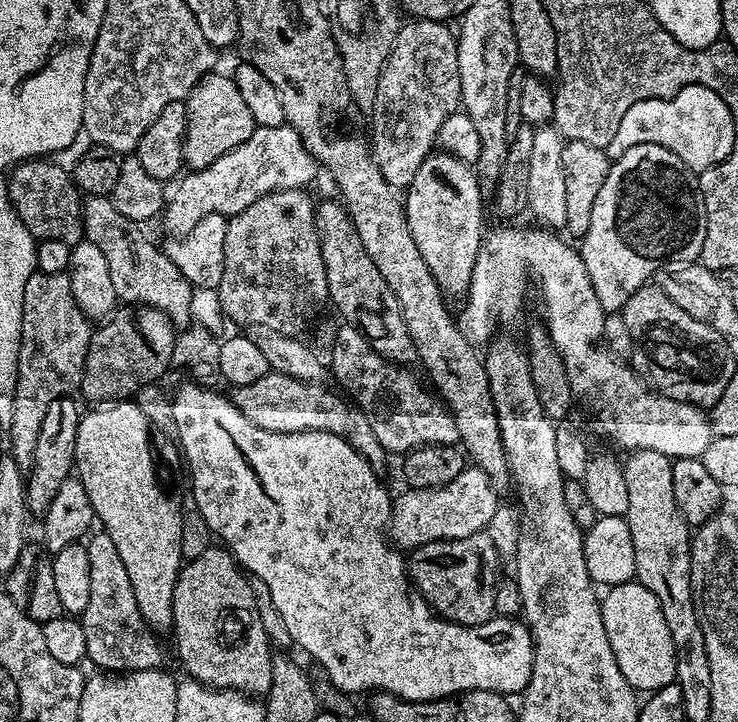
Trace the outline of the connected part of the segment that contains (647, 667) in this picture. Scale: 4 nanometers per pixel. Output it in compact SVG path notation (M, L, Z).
M629 582L609 587L600 600L600 613L618 670L622 670L622 678L626 678L637 693L651 694L662 686L676 683L676 651L670 629L666 626L666 618L662 618L658 598L654 598L644 584Z

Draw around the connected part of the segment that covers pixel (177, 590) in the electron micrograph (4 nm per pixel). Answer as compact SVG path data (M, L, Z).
M213 546L198 554L196 560L181 567L174 586L172 626L170 636L176 639L176 652L191 679L209 688L230 688L253 698L267 697L272 685L274 648L269 643L262 621L258 618L249 577L236 562L235 556L224 546Z

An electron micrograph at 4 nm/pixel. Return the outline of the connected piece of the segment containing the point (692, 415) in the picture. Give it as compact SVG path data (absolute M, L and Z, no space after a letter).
M496 228L485 235L476 261L474 272L463 301L464 309L458 312L458 323L462 334L473 346L484 346L493 339L496 319L508 324L520 316L524 308L524 295L528 292L528 276L540 287L540 296L544 299L543 323L548 329L548 337L554 342L558 354L564 363L564 369L570 380L572 395L600 423L600 428L620 448L628 448L629 453L638 450L658 450L658 454L671 456L673 460L682 458L700 458L714 438L712 423L701 409L674 398L666 398L659 392L653 392L625 361L617 359L602 343L604 340L604 308L594 294L590 274L586 274L586 264L582 262L579 251L567 244L567 239L559 240L559 235L532 228Z

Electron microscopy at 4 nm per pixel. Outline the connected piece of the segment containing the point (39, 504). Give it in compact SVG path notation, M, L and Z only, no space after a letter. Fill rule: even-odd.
M71 395L50 402L46 410L46 418L42 418L42 430L38 430L38 443L34 446L32 468L26 473L26 500L28 511L33 517L43 517L45 511L54 502L54 494L58 494L58 486L73 475L76 462L76 439L82 408L72 401Z

